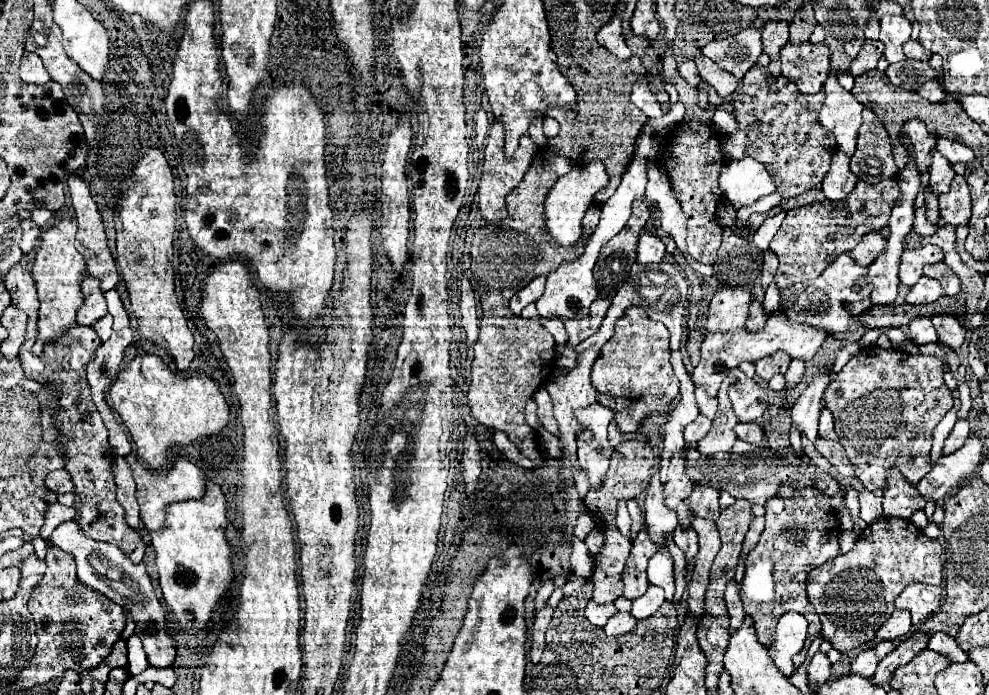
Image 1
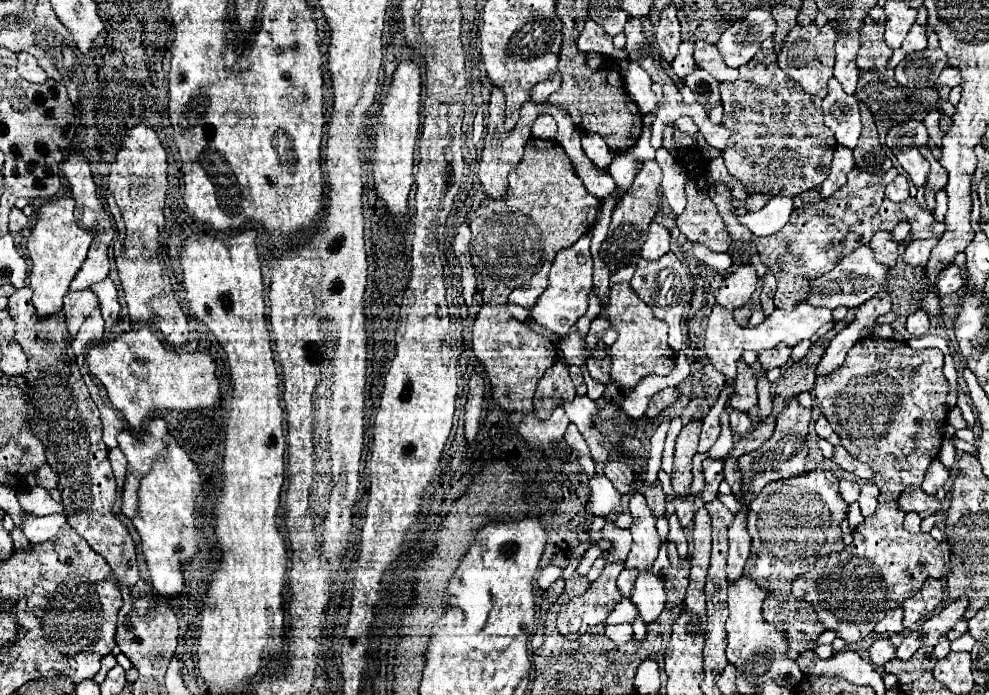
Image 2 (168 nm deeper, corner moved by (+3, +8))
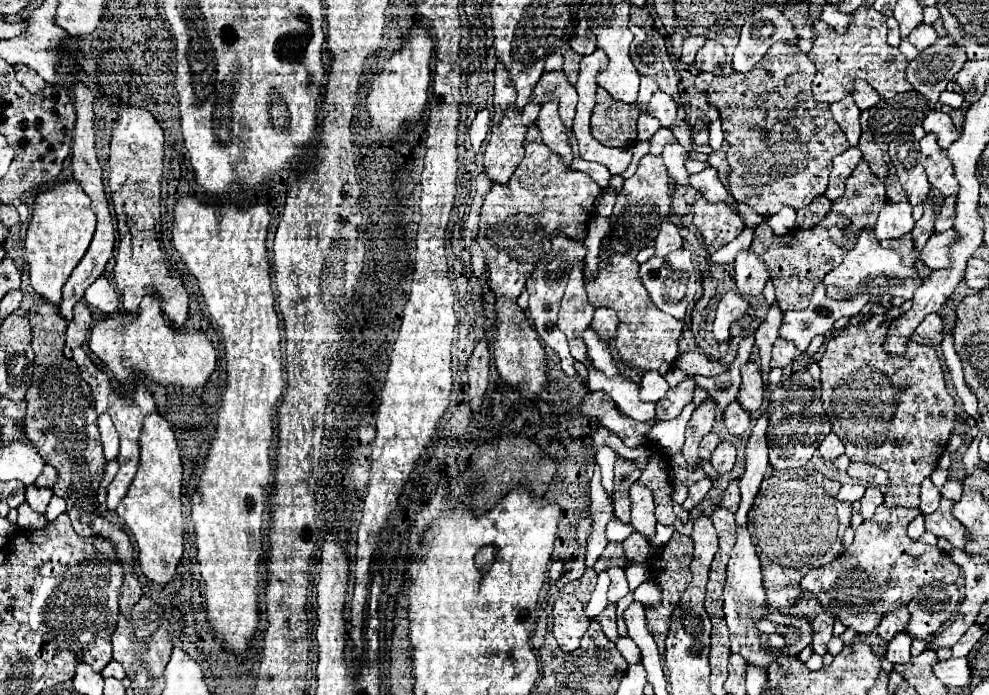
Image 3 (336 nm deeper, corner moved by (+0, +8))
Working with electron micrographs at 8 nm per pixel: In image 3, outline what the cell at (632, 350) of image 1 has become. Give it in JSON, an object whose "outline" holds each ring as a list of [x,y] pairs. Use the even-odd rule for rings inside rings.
{"outline":[[[609,254],[609,266],[599,258],[599,276],[593,282],[585,284],[589,302],[593,306],[607,306],[617,312],[619,328],[615,338],[615,350],[623,364],[645,374],[649,370],[657,370],[659,374],[667,374],[679,352],[677,352],[677,336],[683,330],[683,322],[661,312],[649,298],[647,290],[639,280],[639,264],[629,254]]]}

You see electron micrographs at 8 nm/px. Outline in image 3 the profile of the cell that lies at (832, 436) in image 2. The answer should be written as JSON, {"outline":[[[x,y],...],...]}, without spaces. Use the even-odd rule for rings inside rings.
{"outline":[[[829,432],[829,434],[825,436],[825,440],[823,440],[823,444],[819,446],[819,452],[821,452],[821,456],[823,456],[825,460],[835,460],[839,454],[845,452],[845,448],[843,448],[841,440],[835,436],[835,432]]]}

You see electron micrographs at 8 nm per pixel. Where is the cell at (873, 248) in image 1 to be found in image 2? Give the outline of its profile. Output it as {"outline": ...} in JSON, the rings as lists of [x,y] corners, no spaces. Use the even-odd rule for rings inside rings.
{"outline":[[[876,232],[870,240],[870,248],[876,254],[876,260],[886,266],[896,266],[898,260],[898,242],[892,240],[890,232]]]}

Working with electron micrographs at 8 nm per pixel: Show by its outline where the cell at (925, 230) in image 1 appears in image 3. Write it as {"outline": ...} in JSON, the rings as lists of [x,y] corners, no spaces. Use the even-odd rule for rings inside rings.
{"outline":[[[925,134],[919,144],[921,144],[921,164],[927,170],[931,188],[939,190],[945,198],[957,194],[959,184],[953,178],[953,166],[947,160],[945,152],[937,146],[935,138],[931,134]]]}

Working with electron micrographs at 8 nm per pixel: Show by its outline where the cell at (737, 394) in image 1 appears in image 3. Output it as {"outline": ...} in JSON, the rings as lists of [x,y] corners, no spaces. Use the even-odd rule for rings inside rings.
{"outline":[[[747,362],[745,366],[741,366],[741,376],[743,376],[743,384],[739,388],[737,402],[741,404],[743,410],[755,412],[761,408],[763,398],[765,398],[765,388],[763,388],[759,366],[755,362]]]}

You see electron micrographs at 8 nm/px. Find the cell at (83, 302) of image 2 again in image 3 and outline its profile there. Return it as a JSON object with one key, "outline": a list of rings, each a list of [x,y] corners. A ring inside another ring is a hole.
{"outline":[[[81,300],[75,304],[75,316],[67,328],[67,342],[63,350],[67,358],[71,358],[73,348],[83,346],[83,342],[89,338],[89,328],[91,328],[91,306],[85,300]]]}

